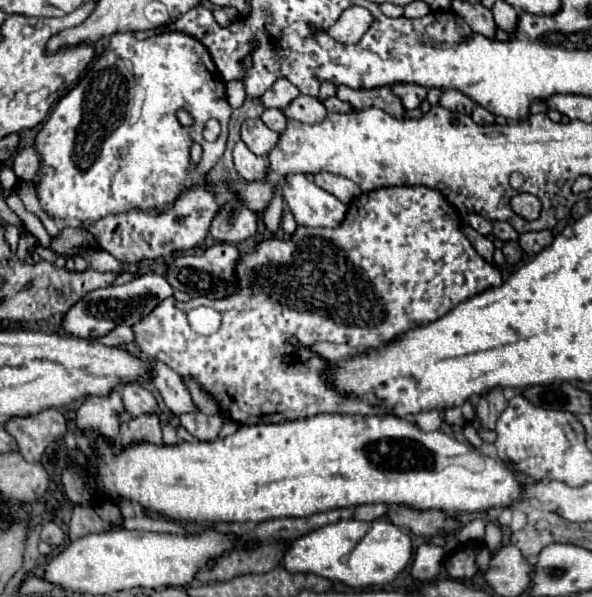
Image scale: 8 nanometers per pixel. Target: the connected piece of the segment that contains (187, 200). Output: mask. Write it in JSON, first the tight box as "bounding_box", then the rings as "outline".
{"bounding_box":[88,183,218,263],"outline":[[[196,183],[192,189],[182,191],[174,205],[162,213],[144,213],[144,211],[128,211],[120,215],[108,215],[88,227],[90,233],[96,235],[98,247],[112,253],[118,261],[138,263],[140,259],[154,259],[160,255],[168,255],[170,251],[186,251],[198,247],[206,235],[208,227],[218,213],[218,203],[214,201],[206,183]]]}

